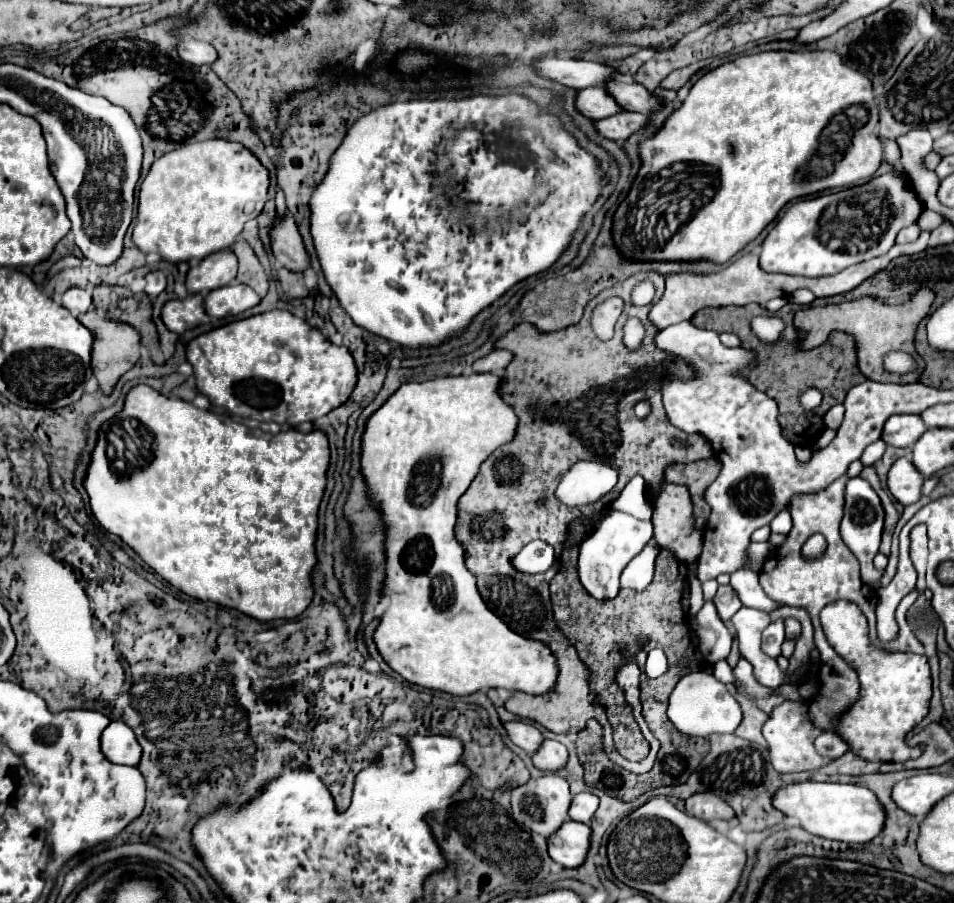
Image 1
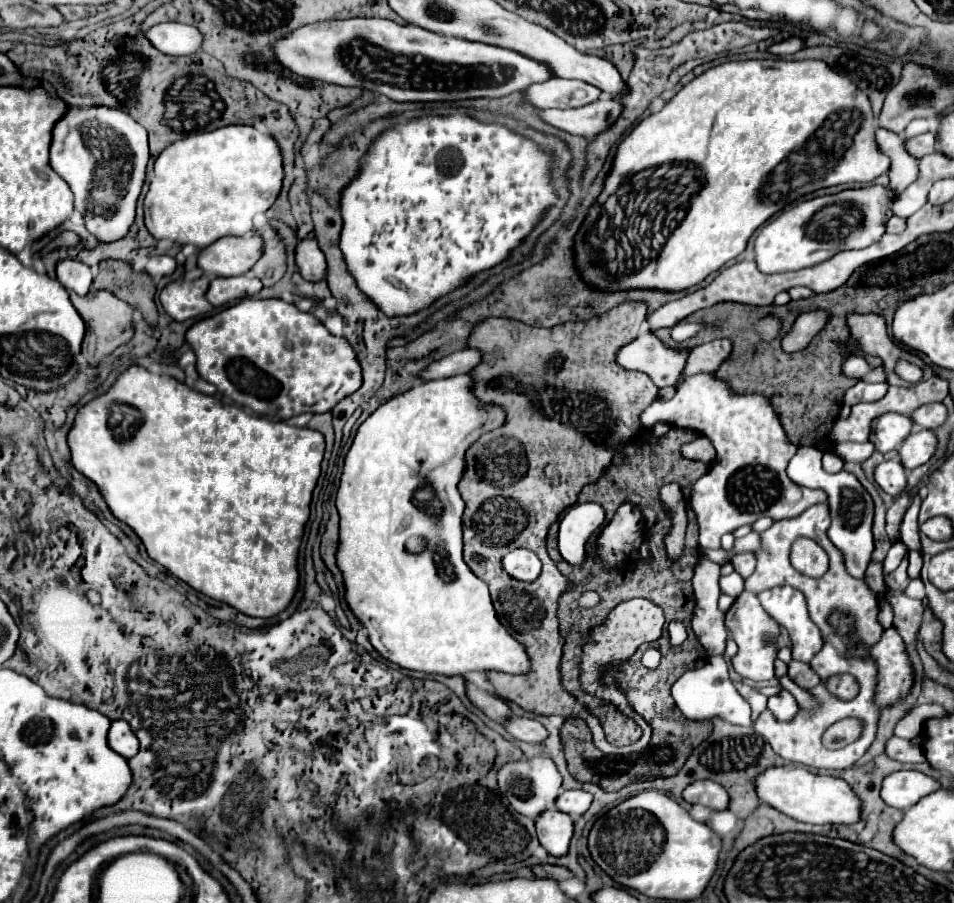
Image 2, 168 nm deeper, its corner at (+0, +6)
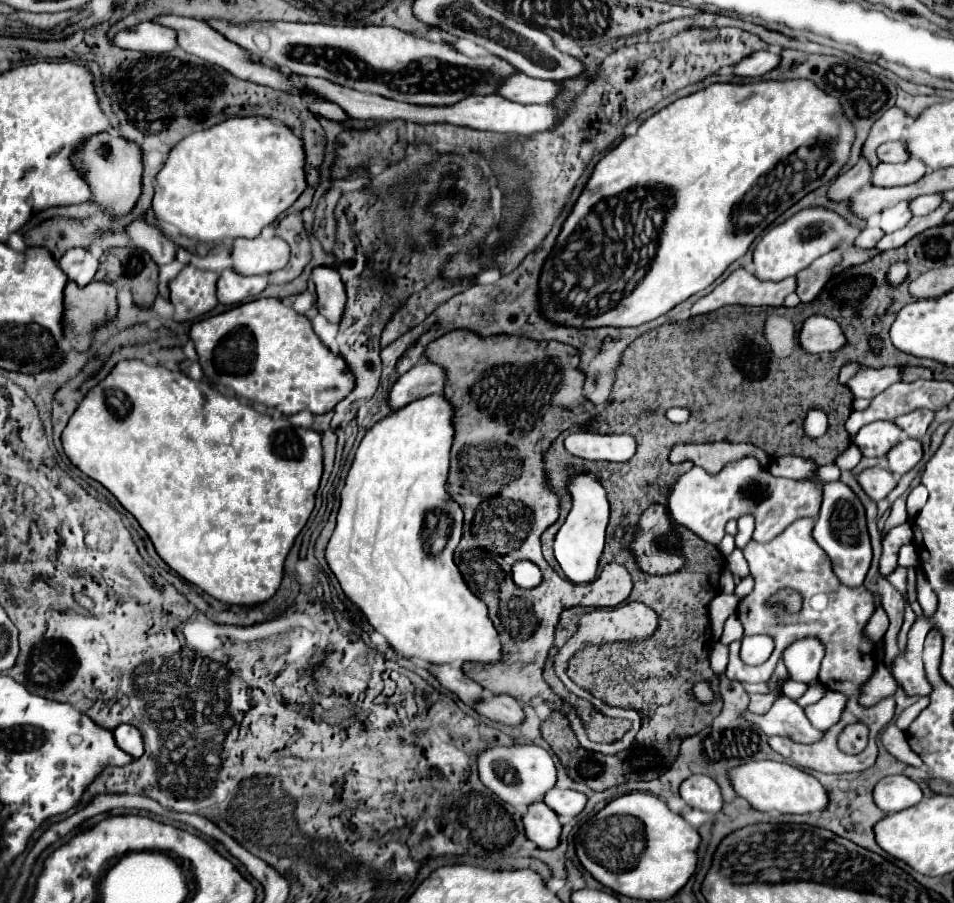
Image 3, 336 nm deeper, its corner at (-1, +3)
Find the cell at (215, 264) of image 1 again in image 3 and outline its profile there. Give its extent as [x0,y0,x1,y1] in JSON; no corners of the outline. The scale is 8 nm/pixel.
[231,239,289,275]

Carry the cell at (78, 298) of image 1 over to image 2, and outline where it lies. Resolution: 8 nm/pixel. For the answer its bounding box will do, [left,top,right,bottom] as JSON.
[56,258,94,294]

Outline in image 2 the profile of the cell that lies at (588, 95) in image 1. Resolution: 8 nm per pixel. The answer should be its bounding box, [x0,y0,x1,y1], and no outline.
[522,78,600,108]

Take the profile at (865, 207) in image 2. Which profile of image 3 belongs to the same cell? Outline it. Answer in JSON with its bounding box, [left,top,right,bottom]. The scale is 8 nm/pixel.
[753,207,859,281]

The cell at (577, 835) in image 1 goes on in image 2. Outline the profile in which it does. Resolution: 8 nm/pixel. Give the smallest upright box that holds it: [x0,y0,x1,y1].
[536,808,574,856]

